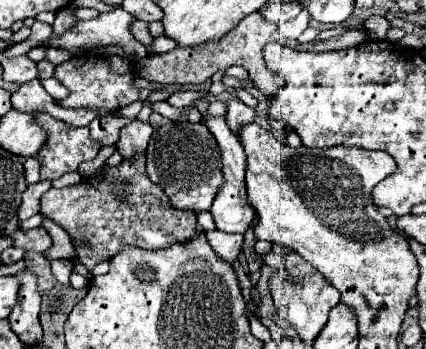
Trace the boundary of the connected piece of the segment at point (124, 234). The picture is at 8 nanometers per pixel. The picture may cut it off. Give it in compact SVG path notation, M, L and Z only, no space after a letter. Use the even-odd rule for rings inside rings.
M145 153L123 159L117 167L103 165L93 177L83 177L71 187L51 187L41 197L41 213L61 225L73 243L85 243L83 247L75 247L75 261L83 263L89 271L97 263L113 257L123 245L157 251L173 243L189 241L197 235L195 213L173 209L163 189L147 177Z

